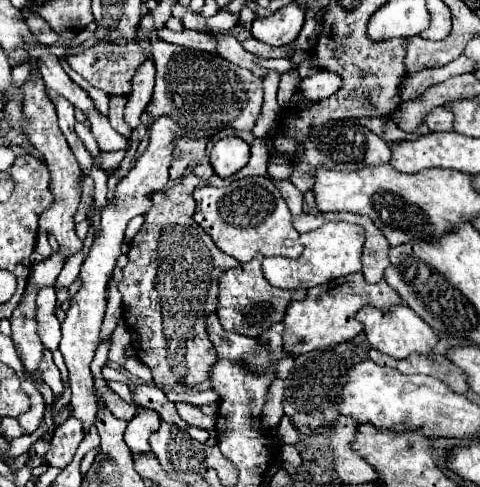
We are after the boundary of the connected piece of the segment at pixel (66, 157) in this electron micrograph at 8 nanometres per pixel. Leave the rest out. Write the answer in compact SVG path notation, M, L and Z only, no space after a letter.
M34 70L28 78L26 92L24 92L24 108L26 108L24 114L28 114L28 118L32 122L28 128L28 140L36 146L38 152L42 152L42 156L46 160L46 166L50 170L50 192L54 196L52 204L40 214L38 226L40 226L40 232L56 236L60 248L64 250L64 258L68 258L70 254L78 252L84 246L84 242L74 232L74 214L80 204L80 194L76 188L76 182L80 176L80 166L78 166L64 134L58 128L58 118L56 118L56 110L54 110L52 102L48 102L48 98L44 98L44 88L46 86L44 86L38 70Z

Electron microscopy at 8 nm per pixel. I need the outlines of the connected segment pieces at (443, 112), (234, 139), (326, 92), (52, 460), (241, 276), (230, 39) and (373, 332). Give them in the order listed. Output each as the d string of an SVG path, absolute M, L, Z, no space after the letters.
M440 106L440 108L432 110L432 114L428 114L428 120L424 124L432 132L452 132L454 130L454 114L450 108Z
M226 136L218 140L210 154L214 174L218 174L220 178L232 178L248 164L248 158L250 146L238 136Z
M320 70L320 72L316 72L316 74L300 80L298 94L302 98L310 100L310 102L316 102L316 100L332 96L338 88L340 88L340 76Z
M70 414L66 418L66 422L62 422L60 426L56 426L54 436L52 436L52 446L46 452L44 460L50 466L66 468L72 462L72 458L76 454L76 448L82 442L82 438L84 438L82 424L78 422L78 418L74 414Z
M254 258L252 262L246 262L246 264L242 264L242 266L238 266L238 268L232 268L232 270L228 270L228 272L224 272L224 274L220 276L220 294L218 294L218 310L216 310L216 314L218 314L218 318L220 318L220 322L222 322L222 326L224 326L226 330L232 330L232 332L238 332L238 334L244 334L244 336L258 338L258 336L260 336L262 332L266 332L272 324L284 320L288 302L292 302L292 300L302 300L302 298L306 296L306 290L302 290L302 288L300 288L300 290L280 290L280 288L274 288L274 286L264 278L264 274L262 274L262 268L260 268L262 260L264 260L264 258Z
M216 34L216 40L218 40L218 54L224 56L226 60L230 60L242 68L248 68L250 72L258 74L258 78L266 78L270 74L270 70L260 66L258 58L248 54L232 34Z
M372 306L362 308L356 318L364 324L364 334L372 348L380 350L382 354L392 356L394 360L408 358L410 354L432 354L434 346L438 344L438 336L430 324L426 324L420 316L416 316L408 306L392 306L390 314L384 314Z

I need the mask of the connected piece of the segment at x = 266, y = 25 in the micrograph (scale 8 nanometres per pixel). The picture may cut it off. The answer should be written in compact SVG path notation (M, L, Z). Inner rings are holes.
M290 2L266 18L256 18L252 24L252 36L270 46L286 46L294 42L304 24L304 8Z

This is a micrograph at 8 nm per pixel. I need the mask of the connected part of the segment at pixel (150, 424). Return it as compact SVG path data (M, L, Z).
M138 410L138 414L128 422L124 432L126 446L132 454L148 454L150 452L150 434L158 430L160 416L154 410Z

